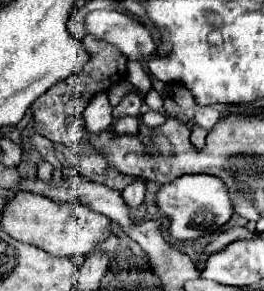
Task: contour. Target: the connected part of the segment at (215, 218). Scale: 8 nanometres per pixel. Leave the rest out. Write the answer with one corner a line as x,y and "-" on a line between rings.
187,174
169,184
163,184
155,196
157,208
169,220
169,236
173,240
195,240
215,232
233,216
233,202
225,182
211,174

